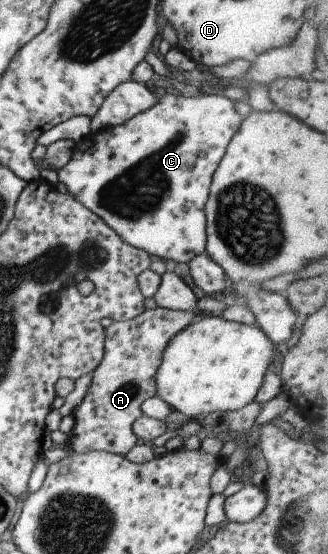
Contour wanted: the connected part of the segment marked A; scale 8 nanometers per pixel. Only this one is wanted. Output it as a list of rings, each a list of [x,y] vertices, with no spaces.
[[[162,307],[145,309],[142,314],[135,316],[132,320],[114,322],[105,330],[105,349],[102,362],[92,372],[90,388],[82,400],[82,404],[73,410],[74,426],[68,434],[67,443],[73,453],[87,453],[104,451],[116,453],[122,456],[130,452],[138,442],[136,434],[132,434],[132,424],[143,414],[141,406],[144,400],[154,398],[156,395],[156,370],[162,362],[162,352],[170,344],[178,332],[188,328],[198,318],[198,310],[173,311]]]

